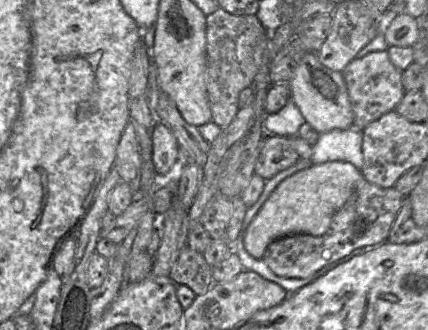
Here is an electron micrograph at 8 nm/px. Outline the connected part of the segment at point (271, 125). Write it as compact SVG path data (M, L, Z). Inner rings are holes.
M290 100L277 113L266 114L263 119L264 138L270 135L294 136L306 121L296 104Z

